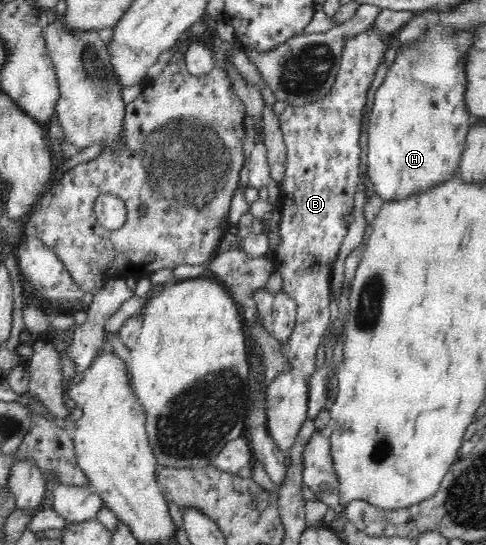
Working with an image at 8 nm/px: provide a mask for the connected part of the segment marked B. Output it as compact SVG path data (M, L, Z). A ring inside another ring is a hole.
M370 31L356 34L344 42L342 48L342 60L340 70L336 76L336 83L329 96L320 98L316 102L308 102L302 106L288 105L278 116L280 128L283 132L284 142L287 148L286 170L281 182L280 197L282 198L282 210L280 215L280 244L272 253L275 271L280 272L282 288L290 298L297 302L297 313L293 333L281 344L282 354L287 358L289 367L281 372L272 382L269 382L266 390L266 424L268 438L283 452L294 445L304 425L308 420L308 378L316 372L316 362L327 348L328 337L331 330L330 319L330 289L332 286L332 269L340 246L349 232L349 223L346 216L352 214L354 208L354 196L356 186L360 178L360 134L362 130L362 111L368 98L367 94L378 65L384 58L387 45L380 39L382 32Z

